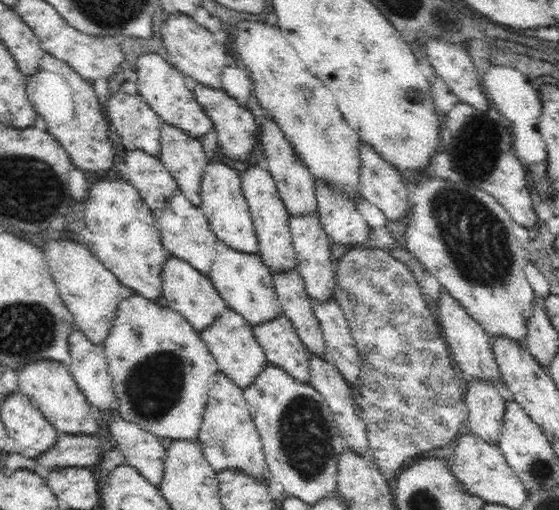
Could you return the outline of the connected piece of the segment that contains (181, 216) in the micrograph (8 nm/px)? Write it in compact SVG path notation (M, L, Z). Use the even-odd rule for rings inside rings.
M177 189L164 211L157 215L156 222L166 253L185 261L198 273L208 276L216 266L216 261L220 259L220 254L216 250L217 239L201 209L194 207Z

